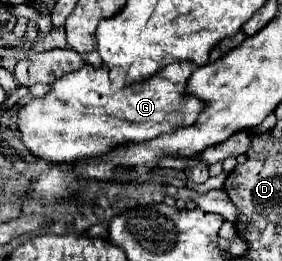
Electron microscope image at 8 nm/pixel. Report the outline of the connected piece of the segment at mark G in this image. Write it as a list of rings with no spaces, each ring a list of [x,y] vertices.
[[[178,61],[162,67],[152,77],[132,83],[128,87],[122,87],[118,93],[112,95],[110,91],[110,79],[108,79],[108,67],[102,65],[100,69],[94,69],[92,65],[84,65],[80,71],[68,73],[60,79],[56,79],[50,85],[50,91],[42,97],[32,97],[26,105],[18,107],[18,131],[20,139],[30,151],[32,157],[44,159],[48,163],[72,163],[76,159],[84,157],[98,157],[106,155],[110,149],[116,149],[124,145],[126,141],[148,141],[162,133],[172,133],[178,127],[192,125],[198,117],[198,113],[204,109],[204,103],[196,97],[188,97],[184,93],[186,81],[192,75],[196,67],[188,65],[188,61]]]

